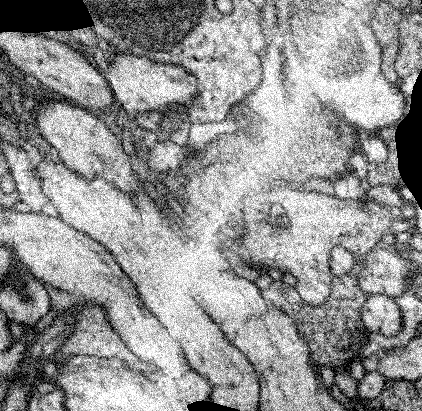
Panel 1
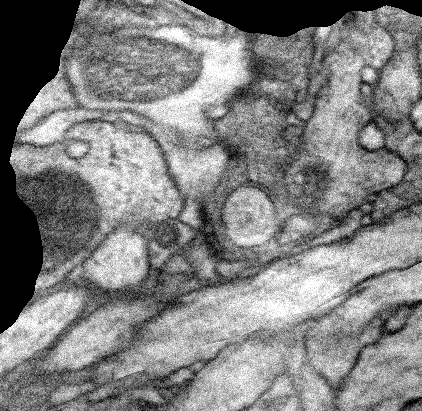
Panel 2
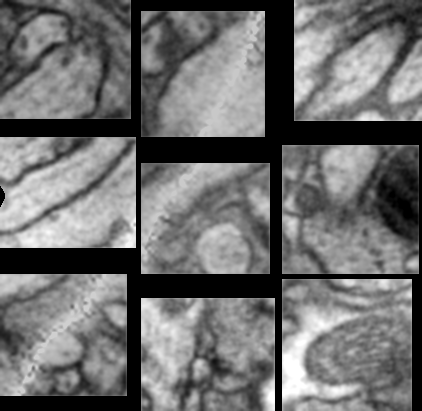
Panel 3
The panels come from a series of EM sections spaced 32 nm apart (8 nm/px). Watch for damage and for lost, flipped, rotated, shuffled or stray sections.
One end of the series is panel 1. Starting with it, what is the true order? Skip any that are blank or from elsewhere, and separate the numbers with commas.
1, 3, 2

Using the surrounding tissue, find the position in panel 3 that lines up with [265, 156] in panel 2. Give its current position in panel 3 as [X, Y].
[227, 313]

